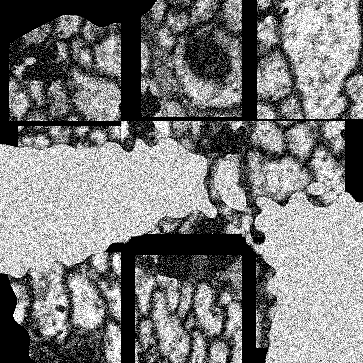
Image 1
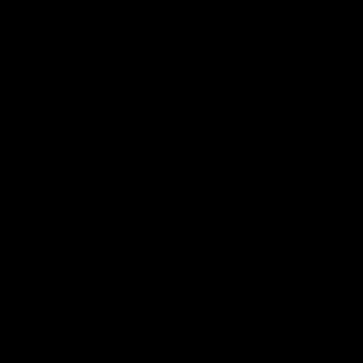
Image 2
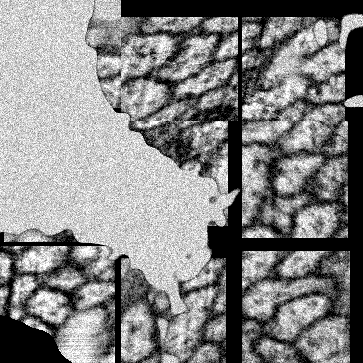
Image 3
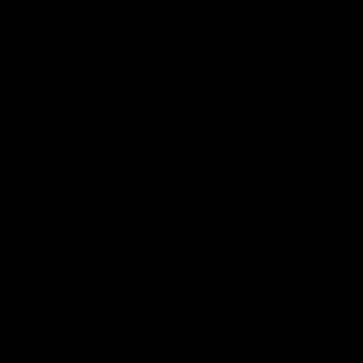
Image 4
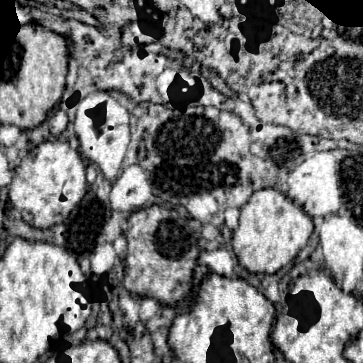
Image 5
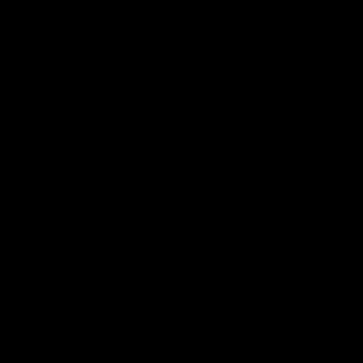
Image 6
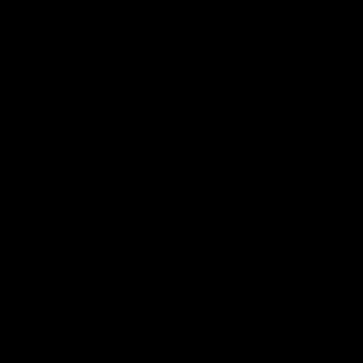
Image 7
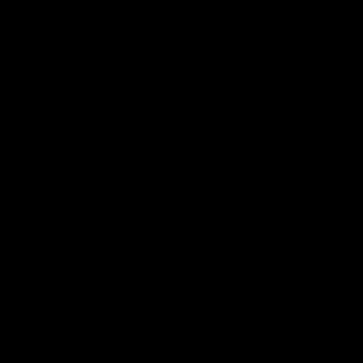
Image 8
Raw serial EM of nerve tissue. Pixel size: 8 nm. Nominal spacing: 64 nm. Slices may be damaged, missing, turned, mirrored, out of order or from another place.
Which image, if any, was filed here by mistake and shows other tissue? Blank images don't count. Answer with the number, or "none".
5

